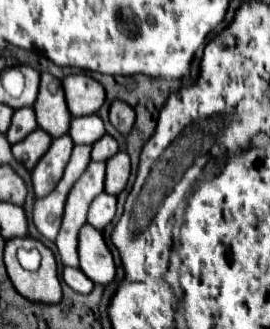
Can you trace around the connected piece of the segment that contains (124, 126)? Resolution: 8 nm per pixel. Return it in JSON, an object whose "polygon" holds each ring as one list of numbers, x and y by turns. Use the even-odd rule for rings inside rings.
{"polygon":[[113,101,109,109,109,119,117,131,121,131,123,135,129,135,135,125,135,111,125,101]]}

